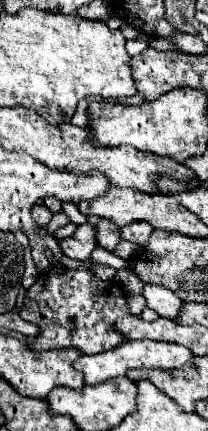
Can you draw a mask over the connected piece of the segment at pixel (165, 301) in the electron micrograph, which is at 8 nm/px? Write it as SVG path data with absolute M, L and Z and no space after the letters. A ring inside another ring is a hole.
M144 284L142 296L146 298L148 308L152 308L160 316L172 318L172 320L176 316L176 310L180 310L180 304L182 304L176 294L168 292L168 288L160 288L156 284Z

